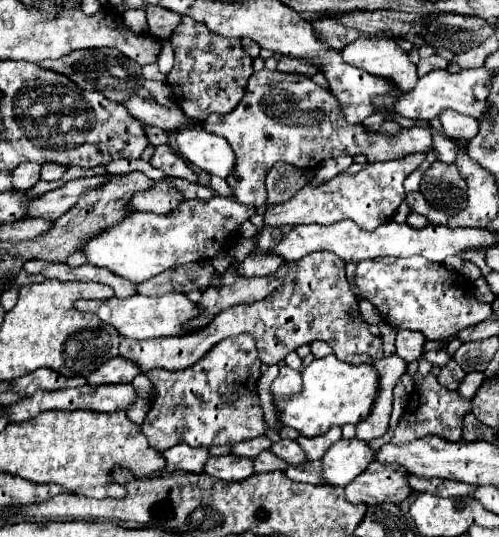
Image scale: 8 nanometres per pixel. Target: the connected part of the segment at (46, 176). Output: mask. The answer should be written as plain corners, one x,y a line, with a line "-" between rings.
46,163
42,165
42,171
40,171
40,179
42,181
54,181
54,179
60,179
64,173
66,173
68,167
62,167
58,163

